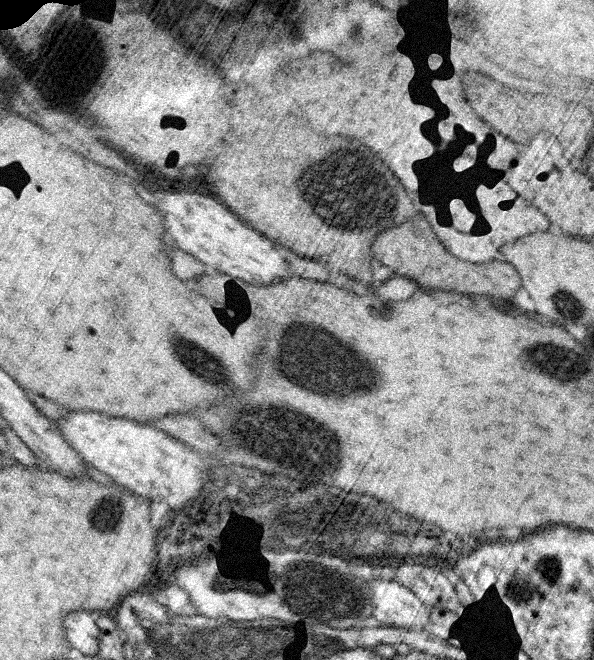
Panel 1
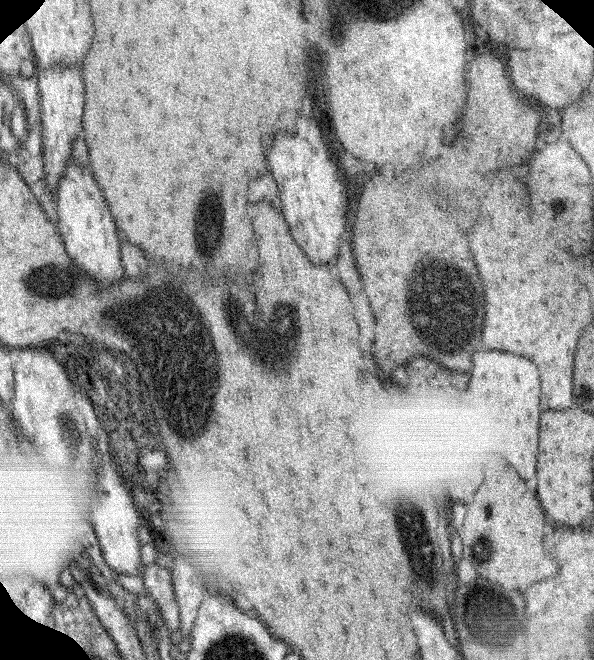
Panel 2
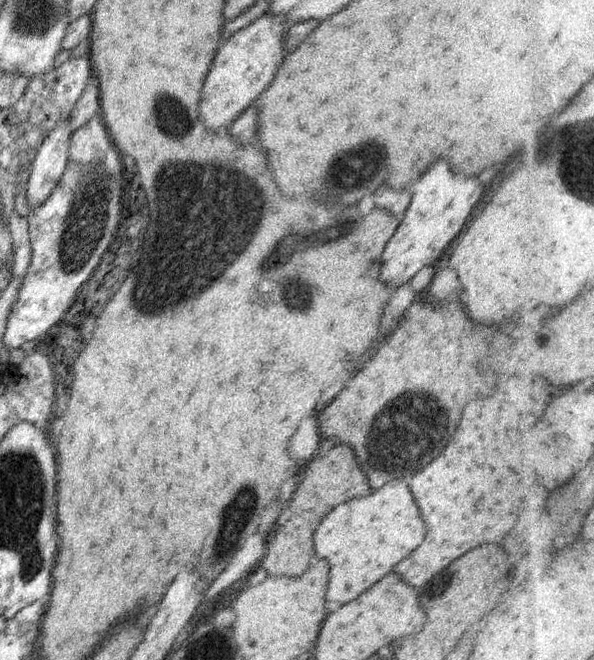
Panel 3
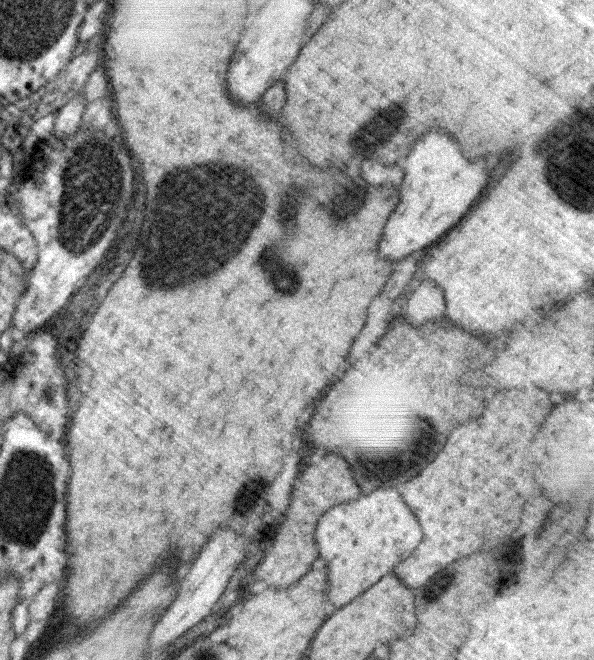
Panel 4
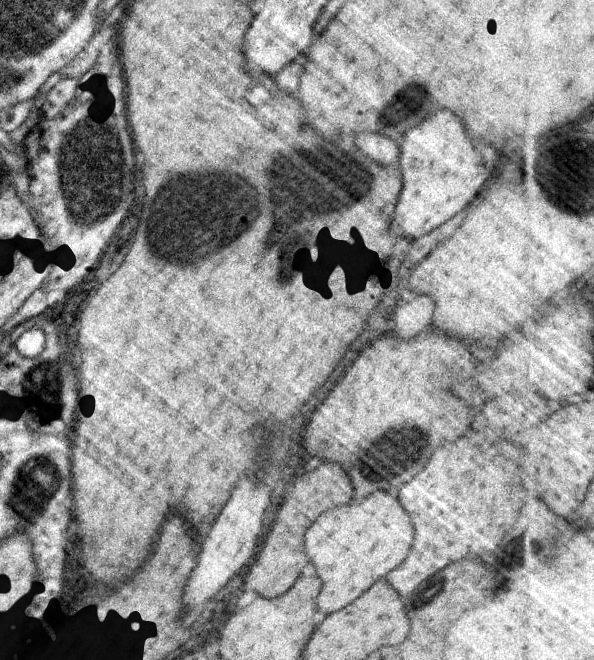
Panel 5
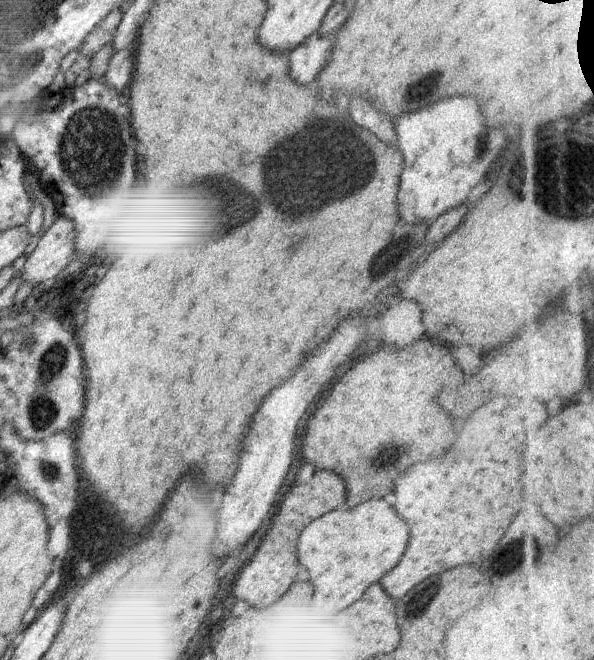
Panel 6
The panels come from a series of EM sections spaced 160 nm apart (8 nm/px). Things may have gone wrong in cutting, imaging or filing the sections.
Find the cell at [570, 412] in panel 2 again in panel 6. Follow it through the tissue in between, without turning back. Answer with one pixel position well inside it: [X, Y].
[369, 628]

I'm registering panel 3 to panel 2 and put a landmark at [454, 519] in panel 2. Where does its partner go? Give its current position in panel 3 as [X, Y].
[257, 569]

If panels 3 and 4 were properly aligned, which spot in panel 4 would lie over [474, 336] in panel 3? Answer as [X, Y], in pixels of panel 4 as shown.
[473, 338]

